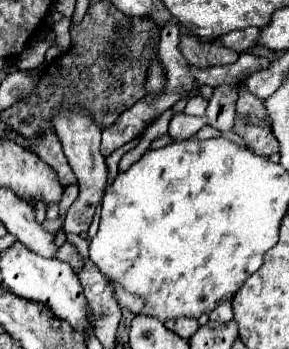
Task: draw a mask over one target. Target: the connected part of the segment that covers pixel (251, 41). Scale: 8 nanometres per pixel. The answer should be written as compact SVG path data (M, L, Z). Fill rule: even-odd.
M246 28L246 30L236 30L236 32L230 32L230 34L224 34L216 40L222 46L226 46L230 50L236 50L240 54L240 52L248 52L250 48L256 46L256 34L260 34L260 30Z

